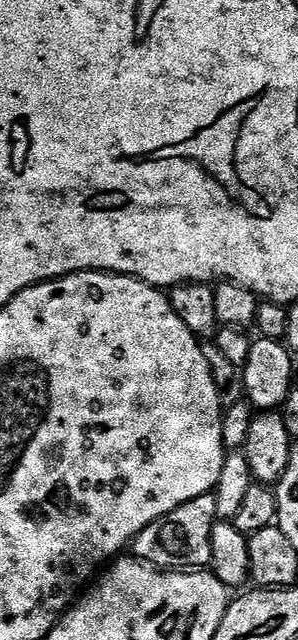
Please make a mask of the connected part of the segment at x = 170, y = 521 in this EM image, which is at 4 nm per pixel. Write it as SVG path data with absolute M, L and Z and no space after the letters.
M213 493L201 495L180 505L163 519L152 521L134 539L132 555L144 563L150 563L163 571L189 571L206 569L212 557L212 529L219 522L216 497Z

